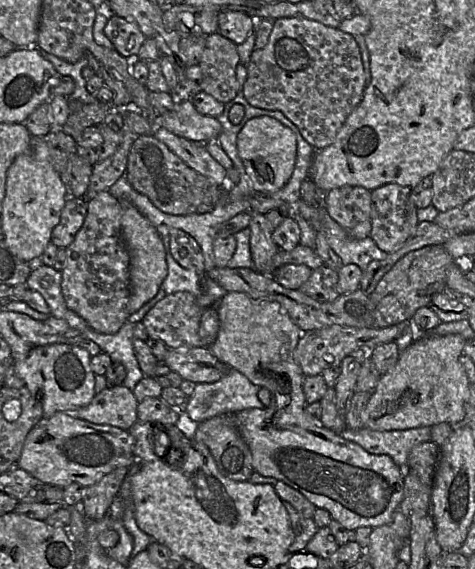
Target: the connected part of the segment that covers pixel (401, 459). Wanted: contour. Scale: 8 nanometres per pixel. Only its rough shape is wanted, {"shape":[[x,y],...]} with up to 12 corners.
{"shape":[[431,427],[340,436],[370,454],[390,456],[405,478],[409,452],[431,441]]}

